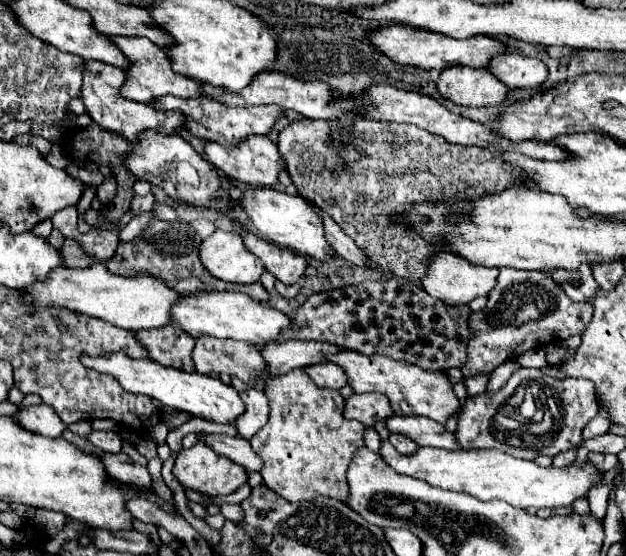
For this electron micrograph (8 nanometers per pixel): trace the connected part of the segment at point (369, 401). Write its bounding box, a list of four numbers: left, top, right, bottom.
[344,393,392,427]

